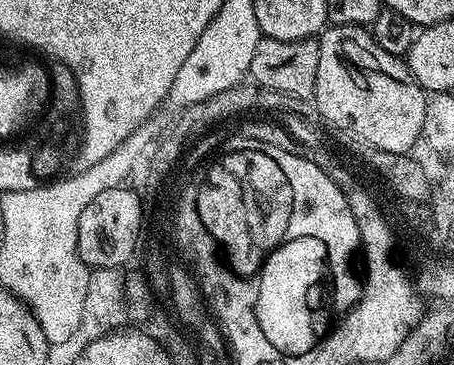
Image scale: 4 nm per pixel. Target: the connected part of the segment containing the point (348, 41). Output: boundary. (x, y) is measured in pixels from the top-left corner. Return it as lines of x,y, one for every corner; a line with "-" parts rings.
331,25
319,33
314,106
328,124
381,151
410,154
423,137
428,94
407,70
404,58
389,55
362,25

